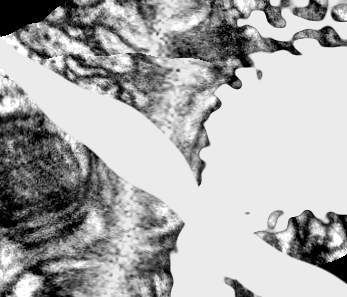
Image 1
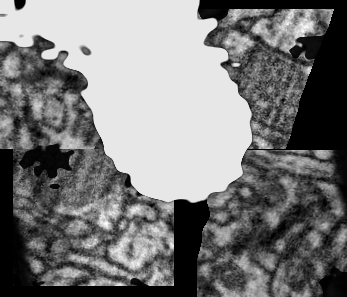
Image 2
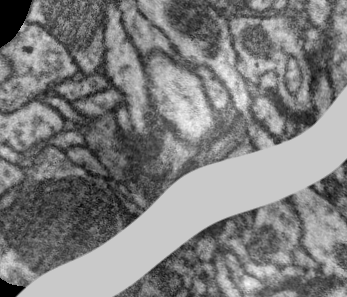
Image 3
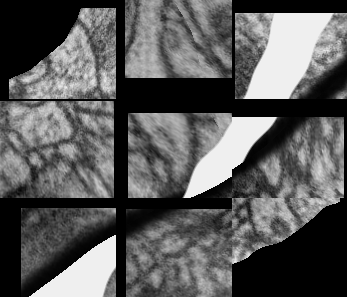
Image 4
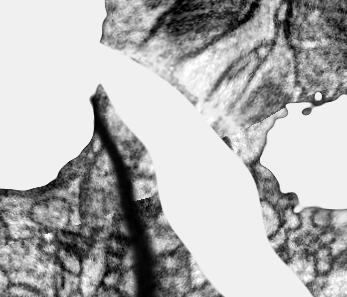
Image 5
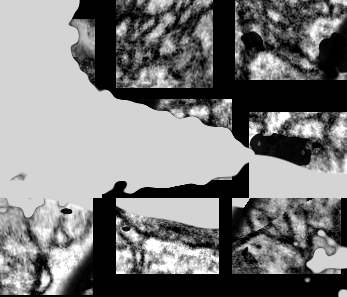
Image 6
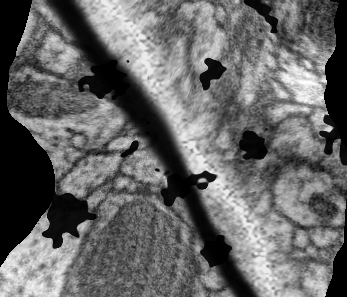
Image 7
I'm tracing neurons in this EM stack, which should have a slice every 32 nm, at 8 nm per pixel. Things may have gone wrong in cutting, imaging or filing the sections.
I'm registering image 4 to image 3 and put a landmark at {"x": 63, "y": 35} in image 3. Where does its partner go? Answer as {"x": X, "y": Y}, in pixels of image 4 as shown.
{"x": 97, "y": 46}

